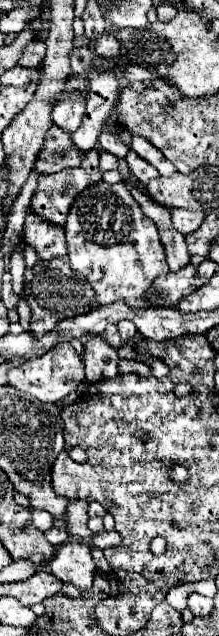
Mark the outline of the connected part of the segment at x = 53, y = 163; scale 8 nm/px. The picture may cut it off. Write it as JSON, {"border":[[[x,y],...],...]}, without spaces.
{"border":[[[52,126],[48,130],[46,142],[36,160],[36,170],[40,174],[52,174],[52,172],[60,172],[64,168],[76,168],[78,164],[82,164],[82,156],[86,156],[86,152],[78,152],[70,136],[72,134],[60,126]]]}

